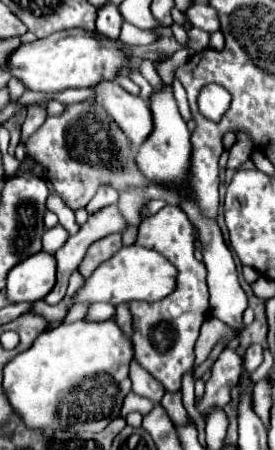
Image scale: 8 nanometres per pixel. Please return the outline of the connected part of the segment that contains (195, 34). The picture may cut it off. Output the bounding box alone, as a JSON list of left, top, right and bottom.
[187,26,209,52]

